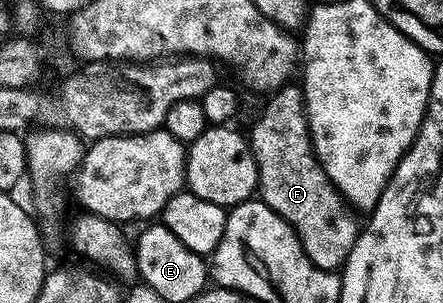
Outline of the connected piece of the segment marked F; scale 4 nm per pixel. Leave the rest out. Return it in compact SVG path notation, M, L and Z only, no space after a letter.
M285 85L267 96L268 104L252 127L250 146L260 178L258 195L292 226L302 249L306 249L306 257L318 269L339 272L362 227L359 222L356 224L357 216L316 159L308 132L304 93L299 86L292 86Z

